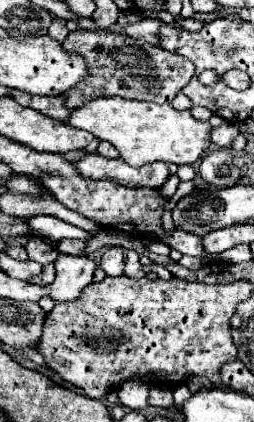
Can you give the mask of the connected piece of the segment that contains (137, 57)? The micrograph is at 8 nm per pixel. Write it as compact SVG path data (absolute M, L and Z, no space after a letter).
M76 30L76 32L70 32L68 38L62 42L64 50L66 52L76 52L78 56L84 58L86 66L88 66L88 74L82 82L78 82L76 86L72 86L68 92L62 92L58 96L50 96L50 98L28 98L26 102L20 102L20 104L26 104L28 108L34 108L50 118L56 118L56 120L66 120L66 116L78 108L78 104L84 104L88 100L94 100L98 96L122 96L122 98L130 98L130 100L146 100L146 102L172 102L174 96L190 82L190 78L194 76L194 64L180 56L180 54L174 54L174 52L168 52L160 46L152 46L152 44L144 44L136 38L130 38L130 36L124 36L124 34L110 34L110 32L88 32L88 30Z

